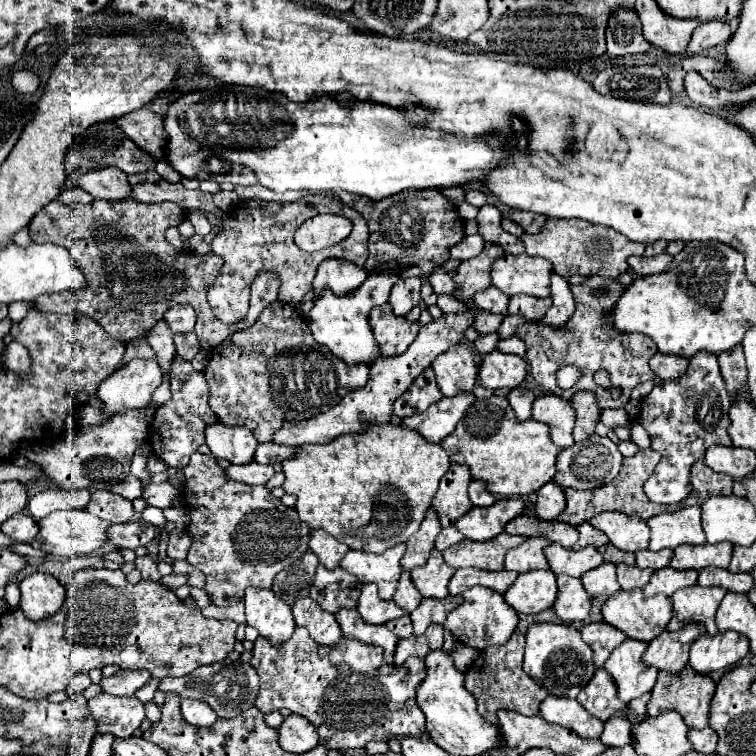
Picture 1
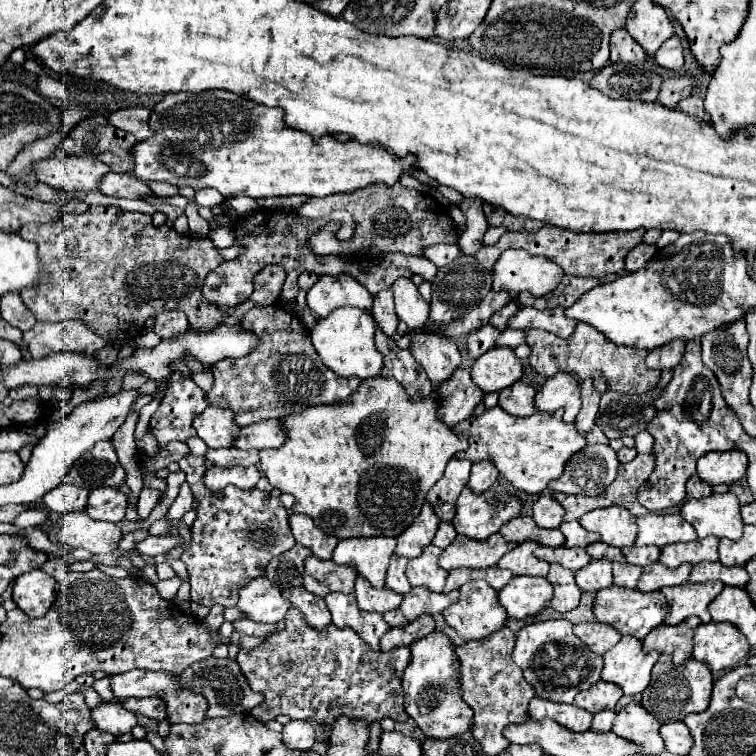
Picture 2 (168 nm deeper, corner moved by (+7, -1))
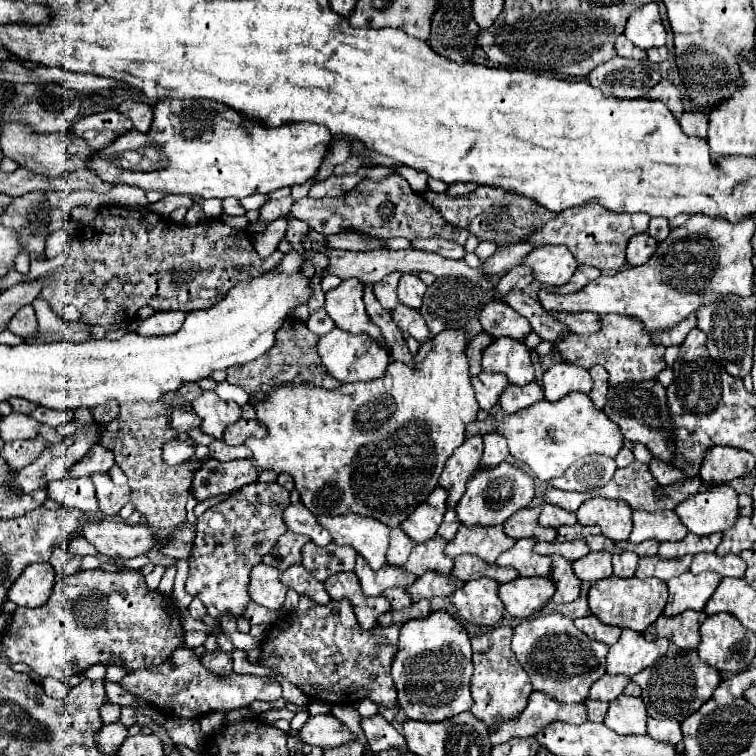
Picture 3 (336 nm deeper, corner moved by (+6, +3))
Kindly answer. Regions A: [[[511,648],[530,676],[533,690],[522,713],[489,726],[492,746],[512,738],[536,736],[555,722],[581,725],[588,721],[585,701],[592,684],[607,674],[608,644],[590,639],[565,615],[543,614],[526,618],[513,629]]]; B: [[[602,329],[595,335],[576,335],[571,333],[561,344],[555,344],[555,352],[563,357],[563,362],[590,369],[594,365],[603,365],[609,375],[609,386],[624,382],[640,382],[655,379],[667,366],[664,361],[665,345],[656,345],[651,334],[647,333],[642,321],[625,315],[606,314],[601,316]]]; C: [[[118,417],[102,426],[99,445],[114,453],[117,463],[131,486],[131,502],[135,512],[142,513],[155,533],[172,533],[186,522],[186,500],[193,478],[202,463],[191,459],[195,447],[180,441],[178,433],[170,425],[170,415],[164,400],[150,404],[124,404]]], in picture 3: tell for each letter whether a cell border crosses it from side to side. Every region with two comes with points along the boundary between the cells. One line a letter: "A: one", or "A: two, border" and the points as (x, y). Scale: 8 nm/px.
A: two, border (533, 690), (547, 692), (562, 702), (584, 703)
B: one
C: two, border (177, 438), (168, 440), (162, 446), (163, 460), (173, 465), (184, 459), (189, 460)

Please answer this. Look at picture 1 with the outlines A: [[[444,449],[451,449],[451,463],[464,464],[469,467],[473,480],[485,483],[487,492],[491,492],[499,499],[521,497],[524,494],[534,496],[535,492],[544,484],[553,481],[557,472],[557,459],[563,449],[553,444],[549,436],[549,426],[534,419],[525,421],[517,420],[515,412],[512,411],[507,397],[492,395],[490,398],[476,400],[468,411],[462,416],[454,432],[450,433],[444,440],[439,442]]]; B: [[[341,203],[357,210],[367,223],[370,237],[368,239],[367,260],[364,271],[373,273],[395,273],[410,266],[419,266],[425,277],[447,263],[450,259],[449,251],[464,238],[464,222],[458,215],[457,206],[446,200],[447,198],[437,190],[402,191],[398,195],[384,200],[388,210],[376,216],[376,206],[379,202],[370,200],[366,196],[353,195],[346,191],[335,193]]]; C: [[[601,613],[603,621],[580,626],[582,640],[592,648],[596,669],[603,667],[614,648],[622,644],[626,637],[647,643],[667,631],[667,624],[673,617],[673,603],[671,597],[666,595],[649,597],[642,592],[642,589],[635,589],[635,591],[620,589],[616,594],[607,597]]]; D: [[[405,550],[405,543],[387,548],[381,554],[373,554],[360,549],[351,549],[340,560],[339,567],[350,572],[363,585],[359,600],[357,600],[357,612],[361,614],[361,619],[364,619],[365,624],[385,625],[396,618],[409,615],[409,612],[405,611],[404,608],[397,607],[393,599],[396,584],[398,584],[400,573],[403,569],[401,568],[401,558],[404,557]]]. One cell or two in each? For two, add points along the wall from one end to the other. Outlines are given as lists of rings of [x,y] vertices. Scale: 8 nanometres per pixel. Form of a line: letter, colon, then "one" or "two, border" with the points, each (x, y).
A: one
B: one
C: two, border (602, 621), (616, 627), (626, 636)
D: two, border (363, 585), (372, 582), (376, 586), (381, 599), (393, 599)

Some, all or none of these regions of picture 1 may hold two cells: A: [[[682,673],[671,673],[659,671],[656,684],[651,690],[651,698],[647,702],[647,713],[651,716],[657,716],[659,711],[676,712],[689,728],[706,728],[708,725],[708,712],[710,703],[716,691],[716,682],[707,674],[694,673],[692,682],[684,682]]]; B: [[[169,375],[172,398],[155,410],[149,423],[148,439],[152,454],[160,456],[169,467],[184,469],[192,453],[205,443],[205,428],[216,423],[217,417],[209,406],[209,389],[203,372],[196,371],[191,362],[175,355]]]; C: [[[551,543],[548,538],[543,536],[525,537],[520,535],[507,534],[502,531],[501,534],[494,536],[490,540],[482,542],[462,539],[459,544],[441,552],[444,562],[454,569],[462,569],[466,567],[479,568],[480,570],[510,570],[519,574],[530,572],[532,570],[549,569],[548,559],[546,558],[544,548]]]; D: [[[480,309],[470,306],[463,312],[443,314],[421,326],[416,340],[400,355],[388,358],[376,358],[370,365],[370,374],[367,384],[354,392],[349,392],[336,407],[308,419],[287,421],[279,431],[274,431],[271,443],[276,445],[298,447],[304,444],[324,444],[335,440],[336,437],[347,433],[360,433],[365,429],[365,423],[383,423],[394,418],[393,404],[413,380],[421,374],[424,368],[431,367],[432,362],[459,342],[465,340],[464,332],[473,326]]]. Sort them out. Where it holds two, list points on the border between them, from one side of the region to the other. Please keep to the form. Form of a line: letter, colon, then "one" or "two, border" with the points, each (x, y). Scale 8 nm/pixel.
A: one
B: one
C: two, border (527, 537), (505, 554), (505, 568)
D: one

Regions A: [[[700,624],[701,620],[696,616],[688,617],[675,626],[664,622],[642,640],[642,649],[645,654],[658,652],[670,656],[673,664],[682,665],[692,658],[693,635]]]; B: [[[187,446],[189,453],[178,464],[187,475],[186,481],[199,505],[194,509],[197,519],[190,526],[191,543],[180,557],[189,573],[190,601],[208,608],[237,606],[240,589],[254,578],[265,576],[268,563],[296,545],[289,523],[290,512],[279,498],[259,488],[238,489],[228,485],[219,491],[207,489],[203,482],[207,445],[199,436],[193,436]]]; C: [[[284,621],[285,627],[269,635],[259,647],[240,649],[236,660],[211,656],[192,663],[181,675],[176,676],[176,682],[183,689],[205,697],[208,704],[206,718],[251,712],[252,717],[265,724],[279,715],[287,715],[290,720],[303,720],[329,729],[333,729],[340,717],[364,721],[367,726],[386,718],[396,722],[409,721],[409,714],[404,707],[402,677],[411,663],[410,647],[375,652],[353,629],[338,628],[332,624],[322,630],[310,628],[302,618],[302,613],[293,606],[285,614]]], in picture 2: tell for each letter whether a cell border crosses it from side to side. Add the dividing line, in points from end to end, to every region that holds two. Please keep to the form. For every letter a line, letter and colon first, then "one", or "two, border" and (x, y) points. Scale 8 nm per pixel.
A: one
B: one
C: two, border (236, 660), (248, 684), (255, 691), (259, 692), (262, 697), (262, 700), (249, 711)

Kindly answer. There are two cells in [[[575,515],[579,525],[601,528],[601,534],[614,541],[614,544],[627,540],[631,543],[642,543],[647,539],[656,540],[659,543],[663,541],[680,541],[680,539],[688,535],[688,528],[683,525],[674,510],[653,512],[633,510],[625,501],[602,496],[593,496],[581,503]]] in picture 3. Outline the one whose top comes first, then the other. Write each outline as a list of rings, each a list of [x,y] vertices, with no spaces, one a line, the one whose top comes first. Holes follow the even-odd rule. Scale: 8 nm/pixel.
[[[593,496],[581,503],[575,515],[579,525],[601,528],[601,534],[616,544],[627,541],[633,528],[632,512],[625,501]]]
[[[633,510],[633,528],[628,536],[631,543],[642,543],[647,539],[663,541],[680,541],[688,535],[688,528],[674,510],[643,511]]]

